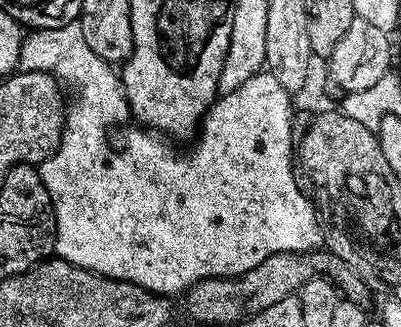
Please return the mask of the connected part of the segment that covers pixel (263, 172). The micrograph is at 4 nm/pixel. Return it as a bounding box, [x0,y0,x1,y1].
[18,21,321,296]

